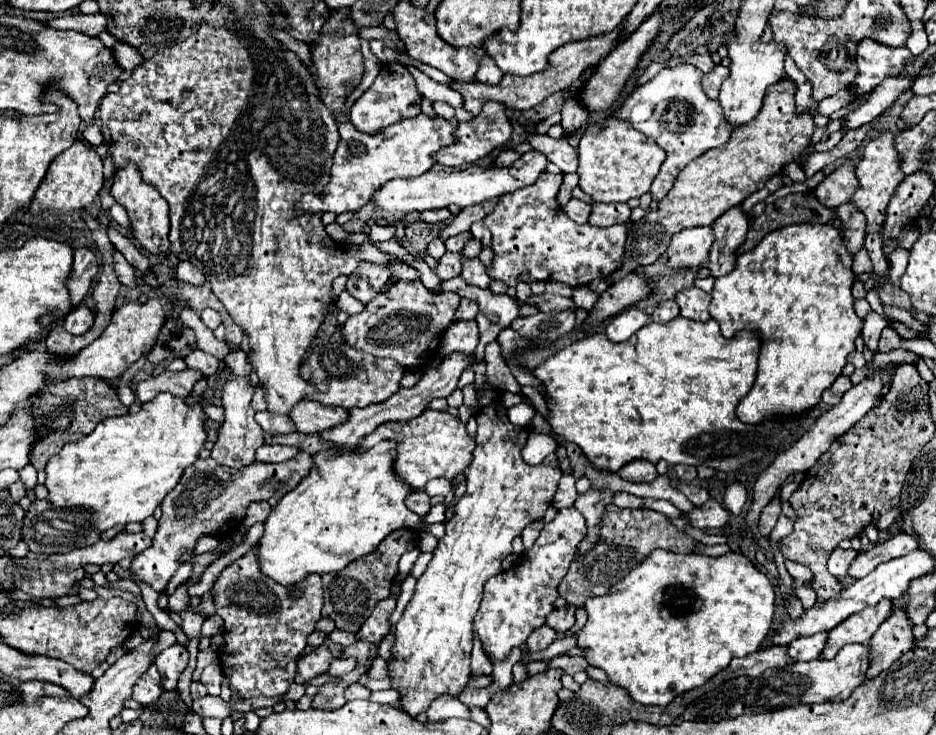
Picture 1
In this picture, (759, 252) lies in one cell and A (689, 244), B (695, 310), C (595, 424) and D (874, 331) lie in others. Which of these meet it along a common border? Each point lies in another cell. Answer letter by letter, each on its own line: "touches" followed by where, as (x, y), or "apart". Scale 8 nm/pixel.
A: apart
B: touches (709, 306)
C: touches (755, 376)
D: touches (863, 326)

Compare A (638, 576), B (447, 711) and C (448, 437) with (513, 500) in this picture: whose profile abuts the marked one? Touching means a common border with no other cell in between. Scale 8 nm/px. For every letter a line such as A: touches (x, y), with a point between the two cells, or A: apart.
A: apart
B: touches (437, 696)
C: touches (472, 454)

